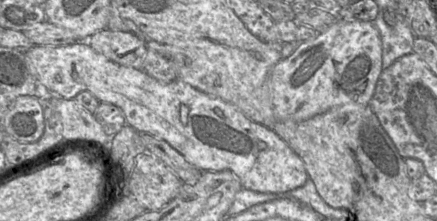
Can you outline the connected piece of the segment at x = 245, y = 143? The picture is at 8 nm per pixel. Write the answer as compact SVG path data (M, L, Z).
M87 41L61 46L33 46L25 52L25 56L29 72L54 96L74 99L80 92L90 92L100 102L119 107L127 125L140 134L165 140L202 172L230 170L239 178L244 189L261 193L284 193L302 186L308 180L302 159L272 129L252 121L233 104L204 93L180 79L171 83L159 82L141 69L108 60Z

